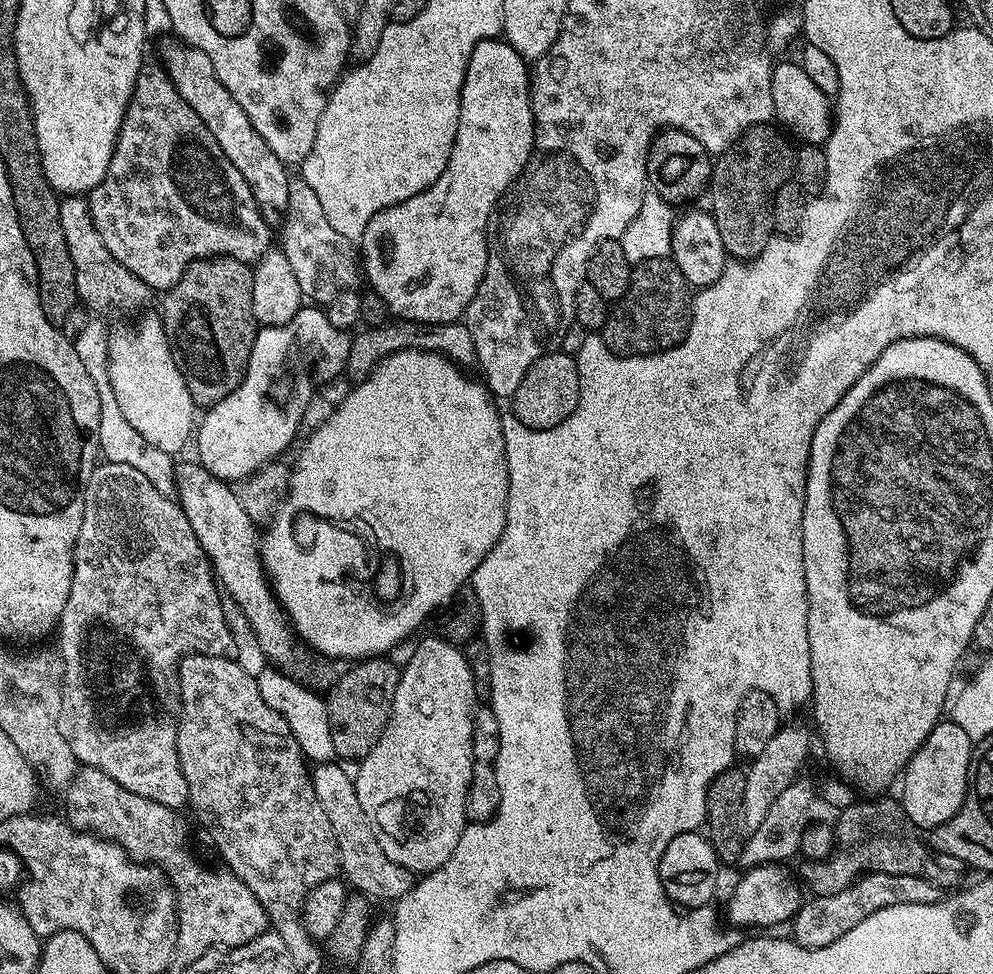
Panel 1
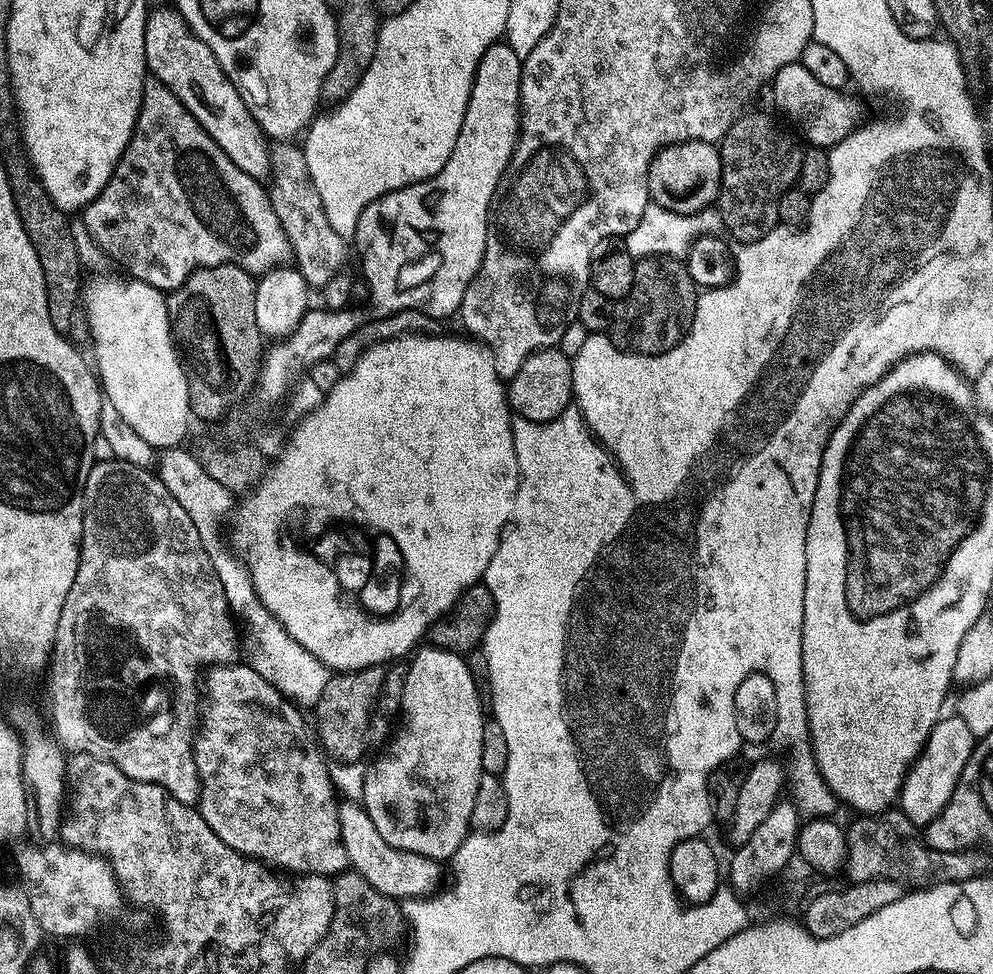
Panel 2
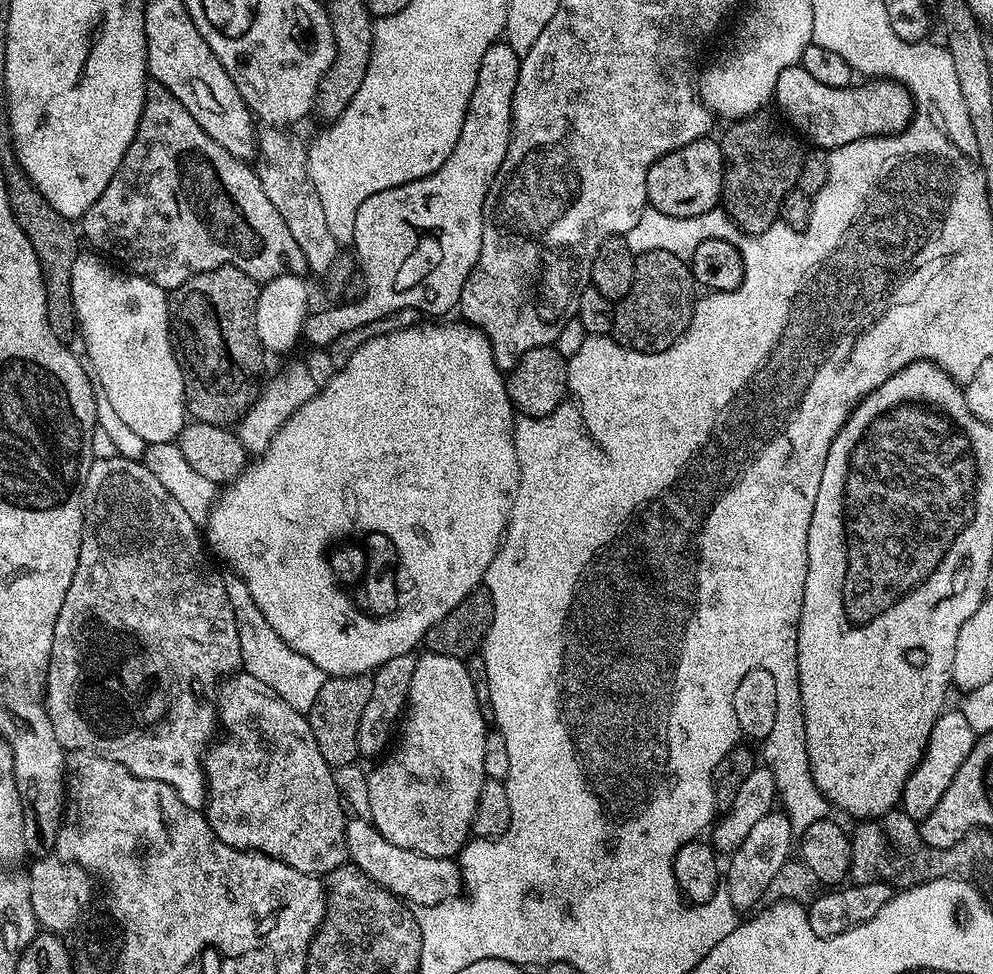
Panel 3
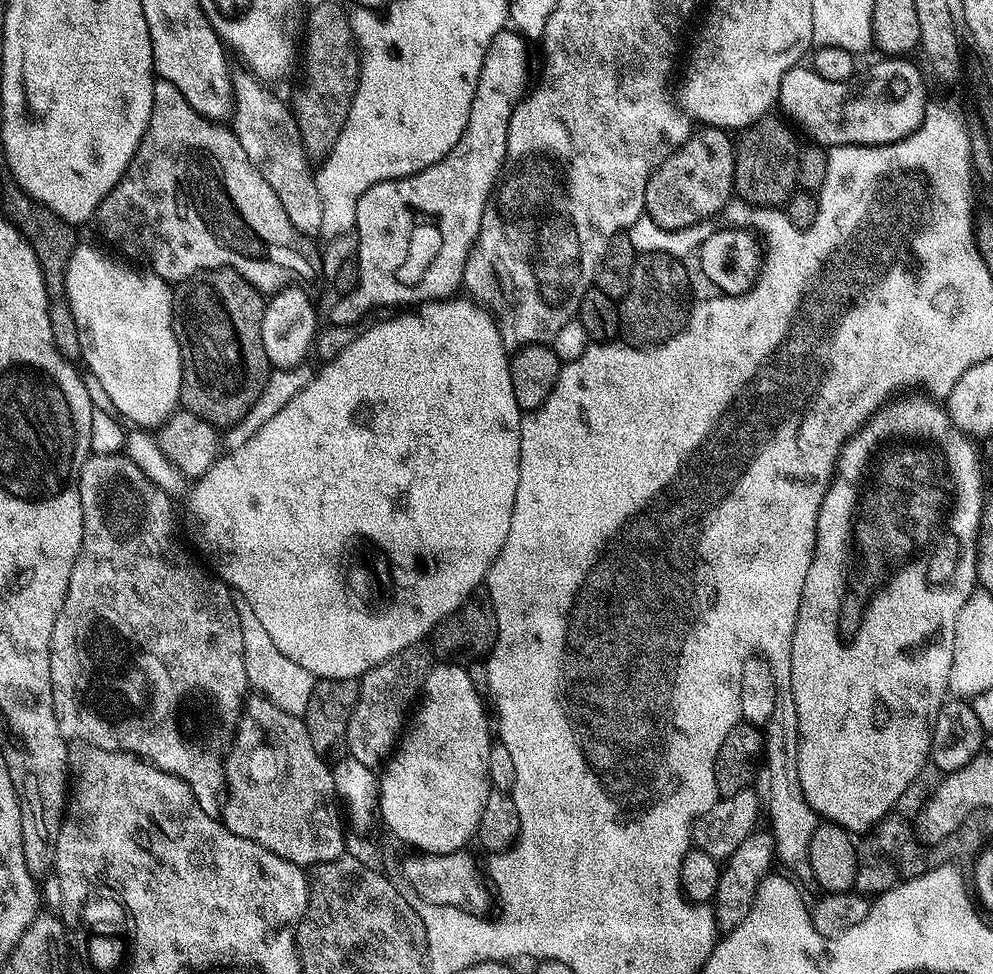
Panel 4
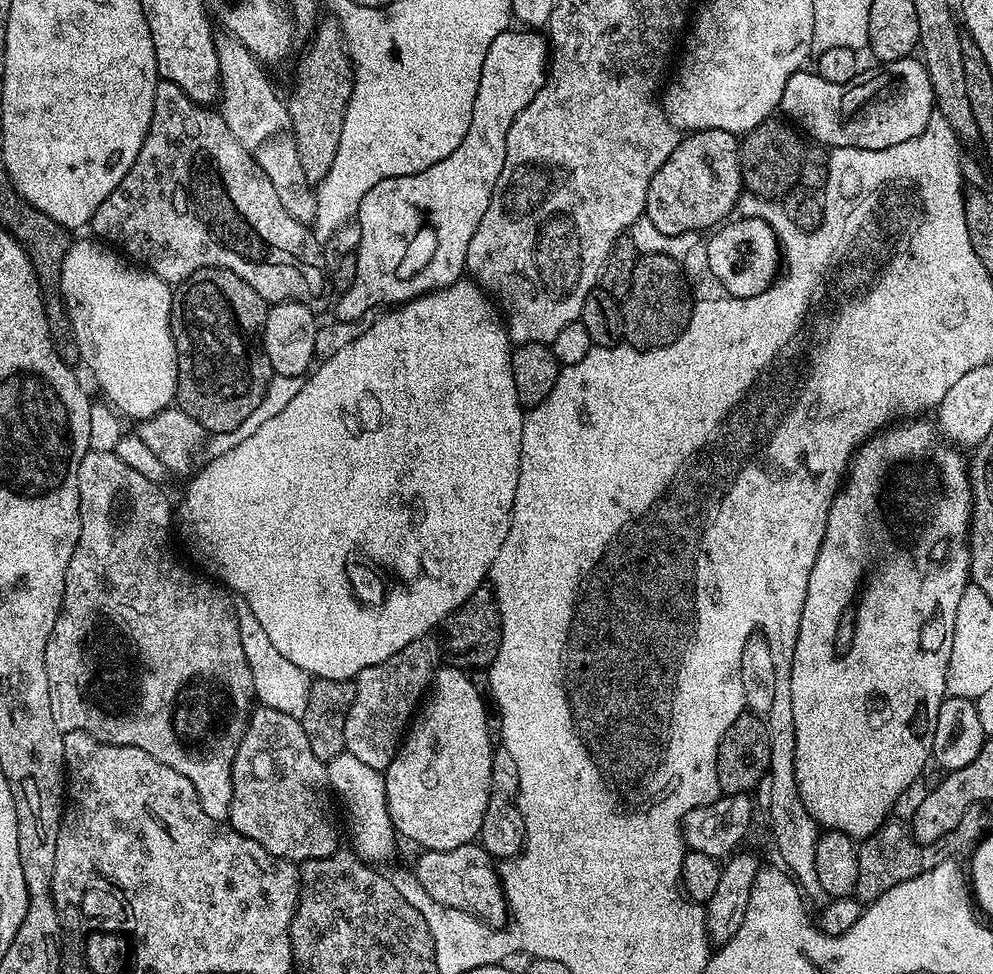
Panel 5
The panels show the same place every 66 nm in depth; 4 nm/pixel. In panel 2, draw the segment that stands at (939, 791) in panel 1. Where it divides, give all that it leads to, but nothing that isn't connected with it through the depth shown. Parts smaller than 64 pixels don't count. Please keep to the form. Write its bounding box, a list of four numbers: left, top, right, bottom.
[898,714,977,826]

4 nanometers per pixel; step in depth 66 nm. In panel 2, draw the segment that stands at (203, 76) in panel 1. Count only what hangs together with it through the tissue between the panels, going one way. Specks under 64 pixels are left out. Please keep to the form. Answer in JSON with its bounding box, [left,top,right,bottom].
[146,11,272,182]

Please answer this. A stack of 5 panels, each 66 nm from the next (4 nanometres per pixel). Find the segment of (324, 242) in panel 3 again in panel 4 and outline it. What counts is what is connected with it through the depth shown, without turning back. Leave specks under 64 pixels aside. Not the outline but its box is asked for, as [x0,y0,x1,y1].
[230,75,322,238]

